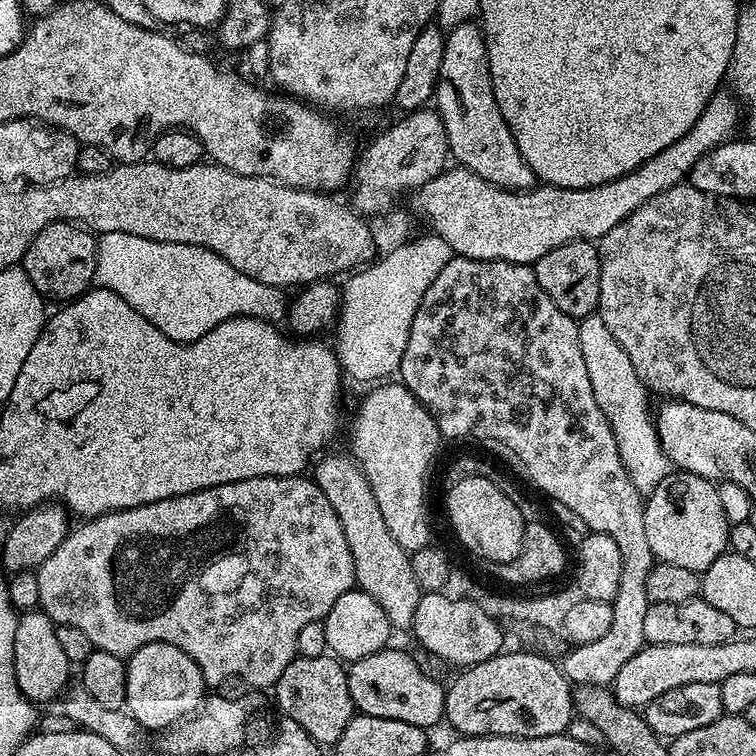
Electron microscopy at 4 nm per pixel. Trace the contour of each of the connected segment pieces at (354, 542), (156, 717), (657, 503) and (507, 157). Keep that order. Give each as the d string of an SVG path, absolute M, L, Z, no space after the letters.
M348 454L328 455L321 455L315 461L314 479L322 494L330 498L330 506L334 506L334 514L338 514L342 522L342 534L346 534L346 542L354 558L355 587L370 594L370 598L382 606L382 614L386 614L394 630L411 629L414 610L418 610L422 595L418 578L414 578L411 555L402 546L398 546L398 542L394 542L394 534L390 534L386 521L382 519L378 498L374 498L374 490L360 465Z
M150 642L133 652L126 660L126 711L140 724L141 729L157 734L179 725L185 718L191 717L203 705L206 699L206 685L202 670L178 646L166 642Z
M673 471L662 482L658 482L655 490L647 493L644 501L644 517L646 518L646 539L650 542L653 557L661 564L682 566L686 570L703 573L723 552L729 551L729 522L722 502L718 498L718 490L713 481L695 476L689 472Z
M469 22L447 29L434 108L446 126L448 151L457 165L469 168L478 178L486 178L496 188L508 188L512 192L531 189L537 183L514 142L514 134L510 134L510 126L506 126L506 118L502 118L502 110L498 110L484 30L479 23Z

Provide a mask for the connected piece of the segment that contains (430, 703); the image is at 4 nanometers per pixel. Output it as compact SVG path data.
M389 646L366 658L351 661L346 671L352 706L359 715L394 718L394 722L410 722L410 726L418 726L425 730L432 730L436 723L444 720L445 685L443 683L440 685L430 673L424 672L423 666L408 652L399 652L395 646Z

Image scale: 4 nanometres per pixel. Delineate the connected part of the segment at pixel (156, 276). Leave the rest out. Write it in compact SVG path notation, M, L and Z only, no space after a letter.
M106 232L97 239L95 283L99 285L99 287L109 288L114 294L121 296L131 308L138 310L138 314L142 314L142 318L146 318L146 322L150 322L155 328L162 330L162 334L166 334L166 338L170 338L179 344L192 344L198 338L210 334L222 322L235 320L237 316L254 316L258 320L280 322L285 319L286 313L290 307L289 297L284 297L287 296L285 289L275 288L266 282L258 282L254 278L250 278L250 274L242 274L242 270L234 270L234 266L230 266L230 262L226 262L226 258L214 254L208 248L194 246L193 244L179 244L178 242L154 242L150 238L138 238L138 234Z

